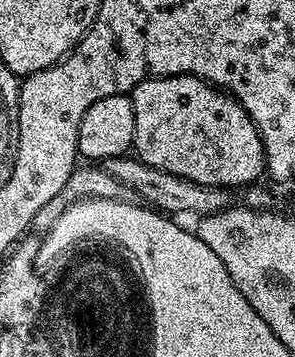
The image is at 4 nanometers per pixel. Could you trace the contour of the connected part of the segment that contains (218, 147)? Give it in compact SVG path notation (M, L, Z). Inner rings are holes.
M163 74L147 76L134 86L128 96L132 100L132 112L136 116L132 150L138 161L201 186L246 188L257 183L258 177L264 174L266 153L262 147L262 137L248 112L227 91L211 86L194 74Z

